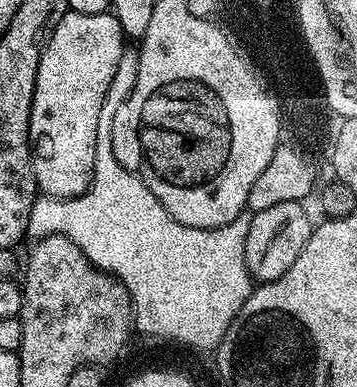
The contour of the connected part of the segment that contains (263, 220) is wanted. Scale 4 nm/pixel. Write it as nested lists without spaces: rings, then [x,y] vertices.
[[[300,200],[280,202],[277,206],[253,213],[245,243],[245,265],[254,281],[277,280],[291,270],[291,265],[295,263],[295,258],[299,258],[303,246],[307,246],[315,227],[314,221],[309,221],[305,213],[305,206]]]

